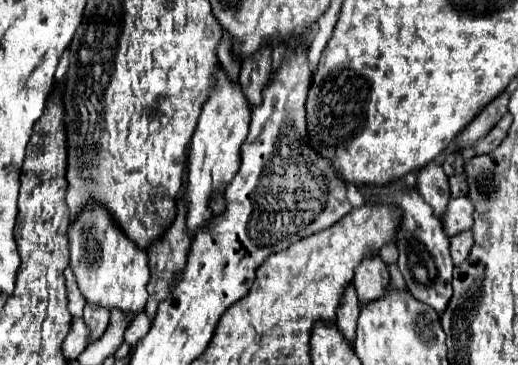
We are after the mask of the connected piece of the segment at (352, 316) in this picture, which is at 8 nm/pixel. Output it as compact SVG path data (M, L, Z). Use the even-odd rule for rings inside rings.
M351 284L345 290L339 310L337 310L337 328L349 344L353 344L353 340L357 336L357 318L359 318L359 302L357 302L357 294Z

